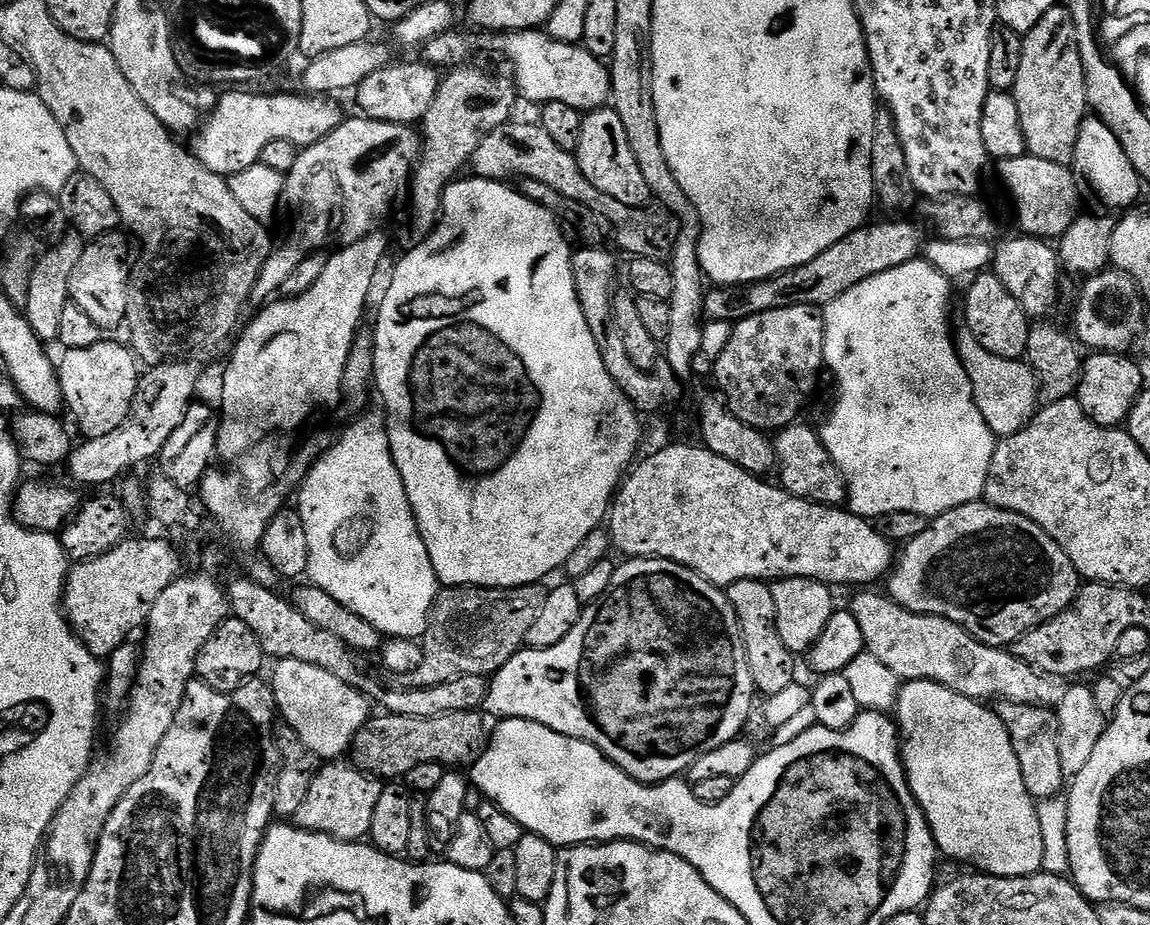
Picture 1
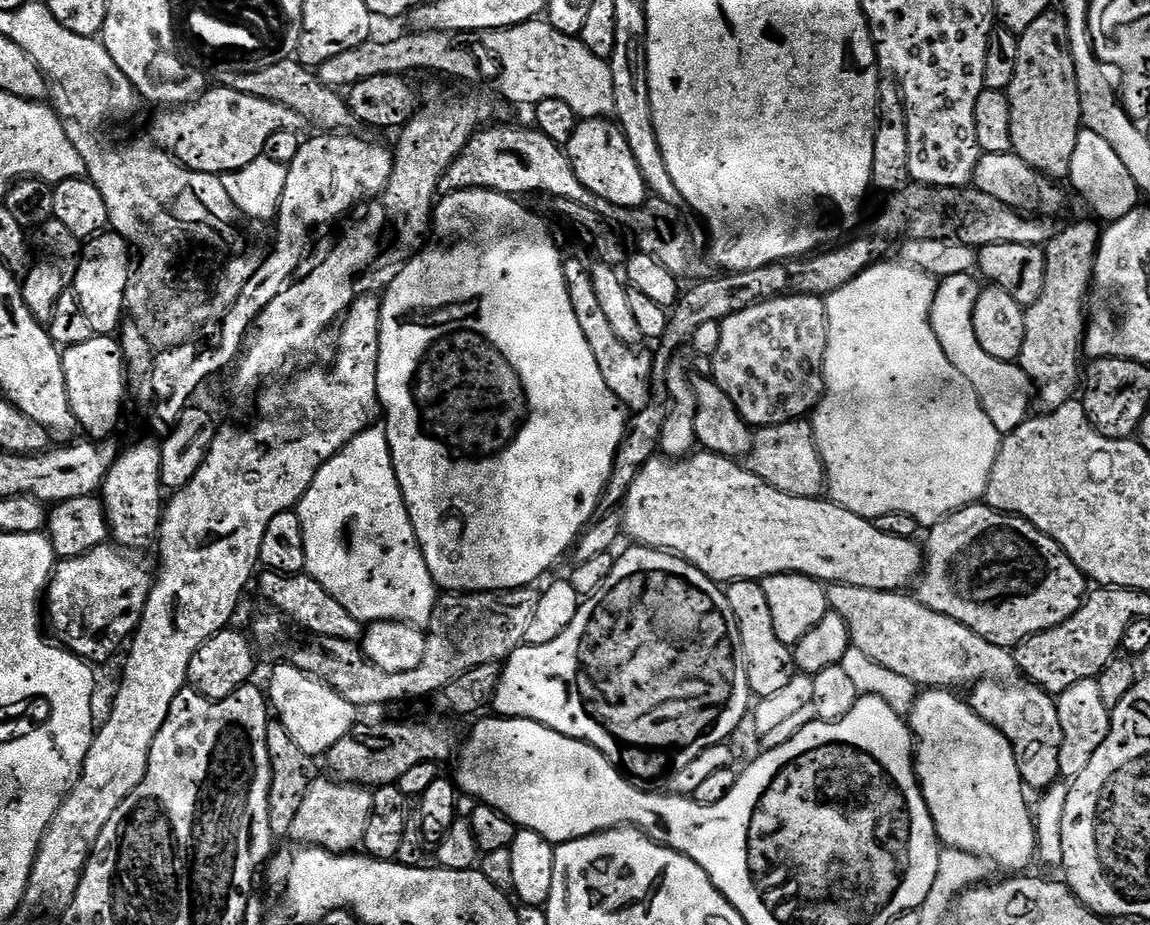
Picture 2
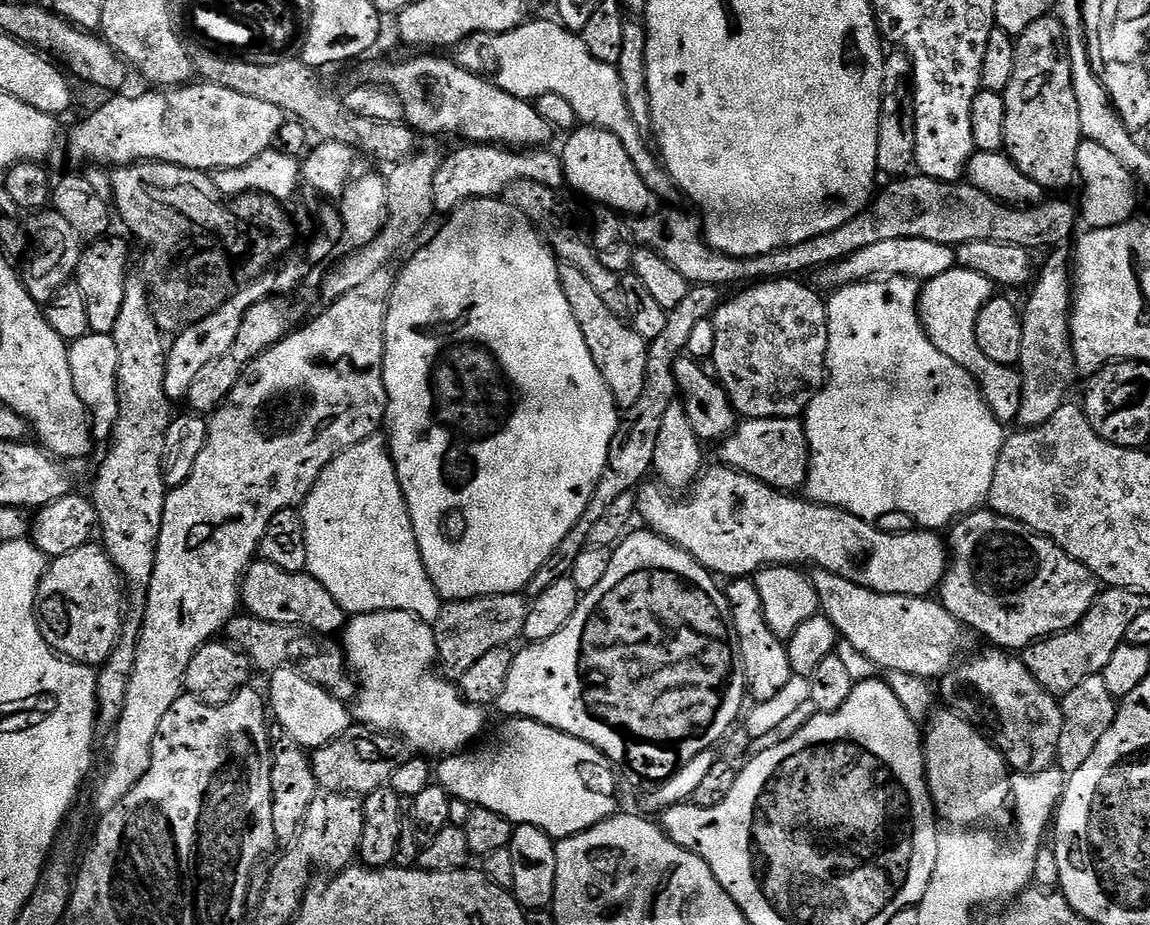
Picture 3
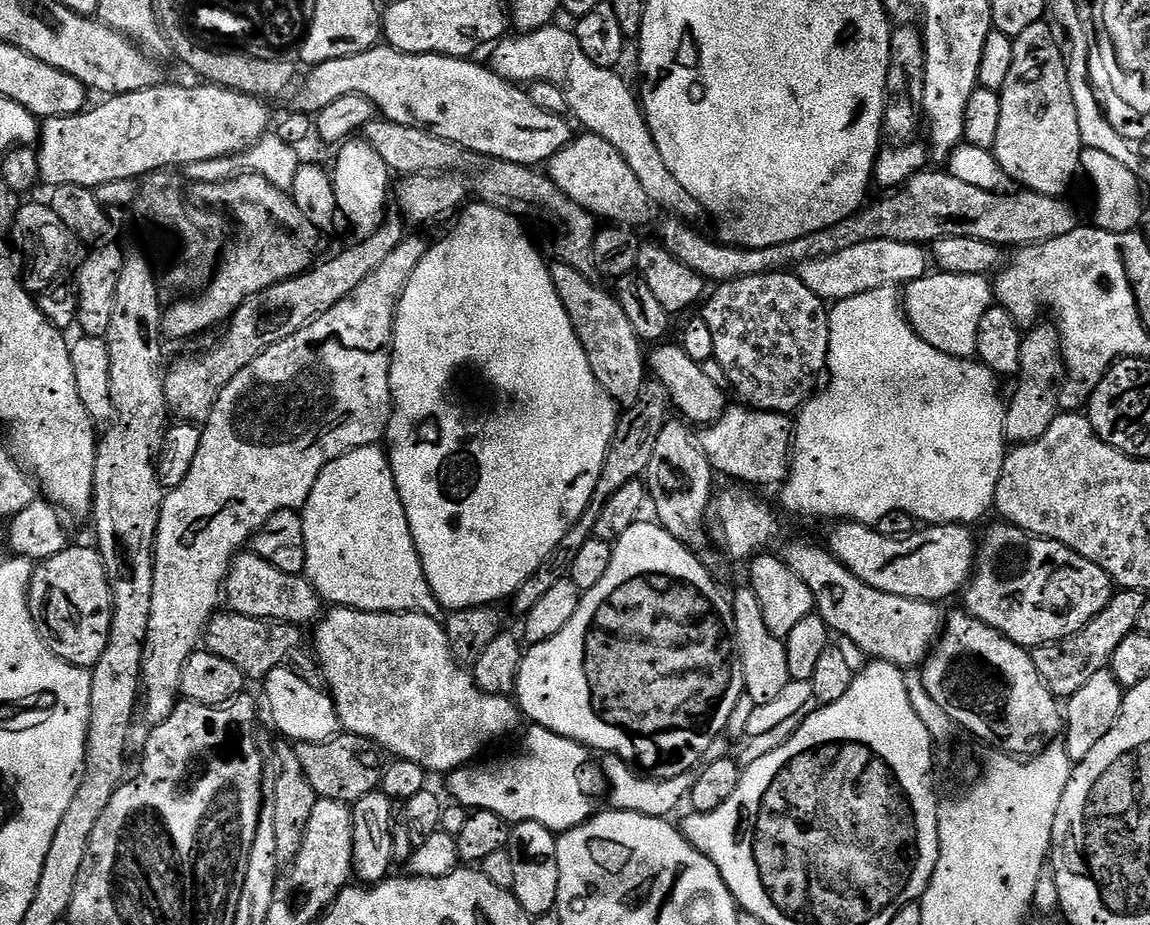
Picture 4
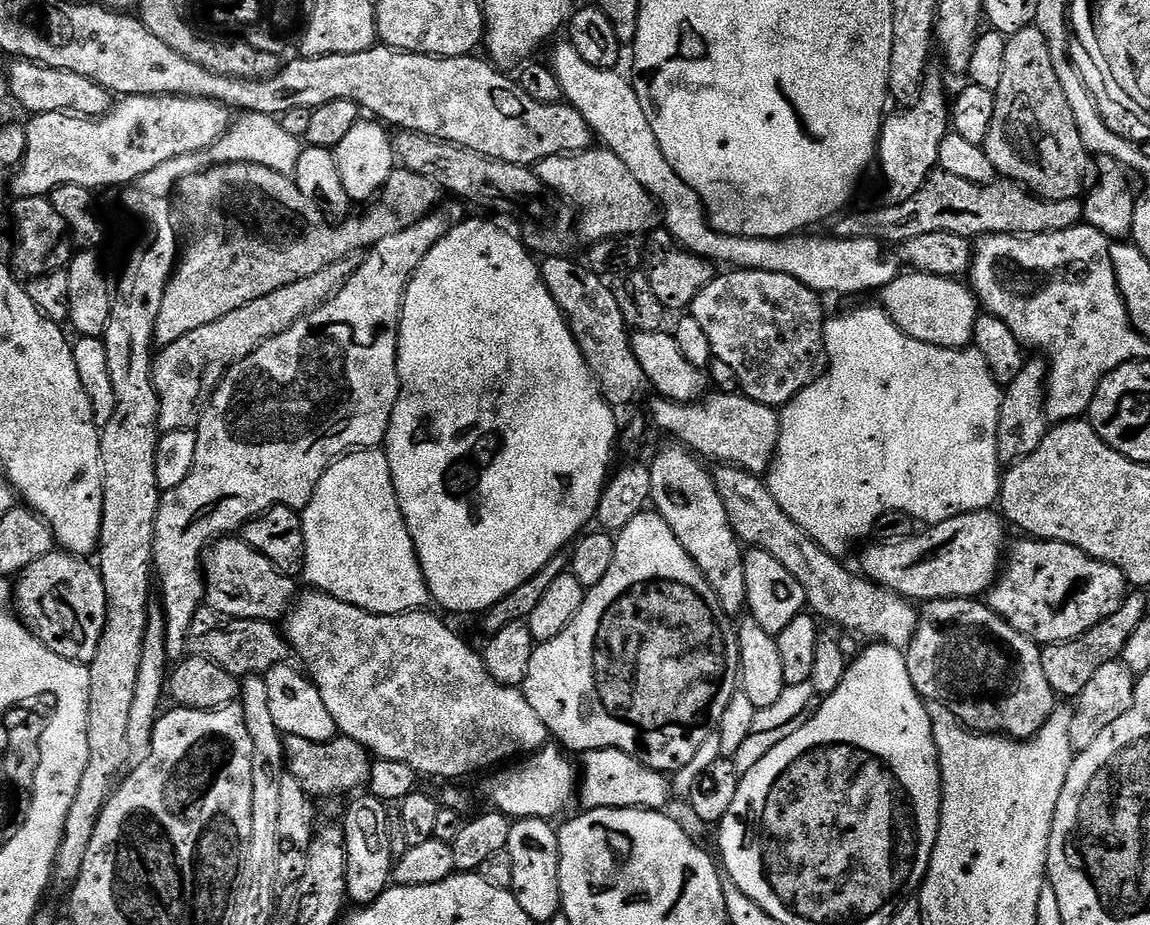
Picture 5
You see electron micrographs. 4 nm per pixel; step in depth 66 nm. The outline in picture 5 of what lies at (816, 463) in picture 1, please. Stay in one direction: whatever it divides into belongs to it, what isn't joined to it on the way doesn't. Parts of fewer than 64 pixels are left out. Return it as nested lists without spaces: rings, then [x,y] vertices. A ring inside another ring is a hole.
[[[735,391],[714,392],[695,404],[653,399],[652,420],[662,431],[669,432],[675,441],[709,461],[720,460],[716,462],[721,465],[733,464],[748,472],[767,473],[778,450],[780,412]]]

